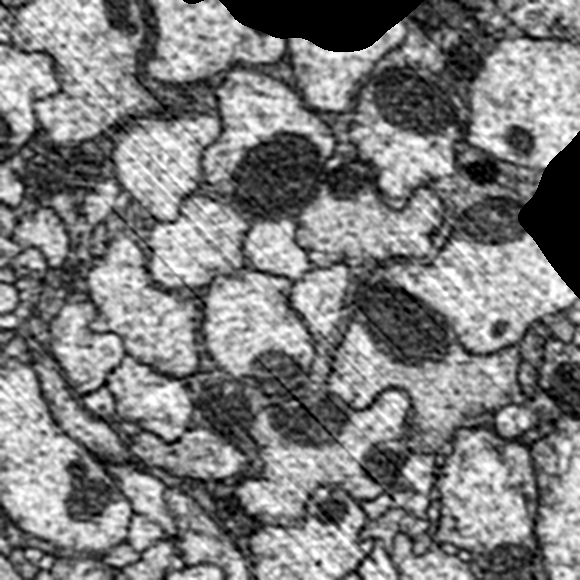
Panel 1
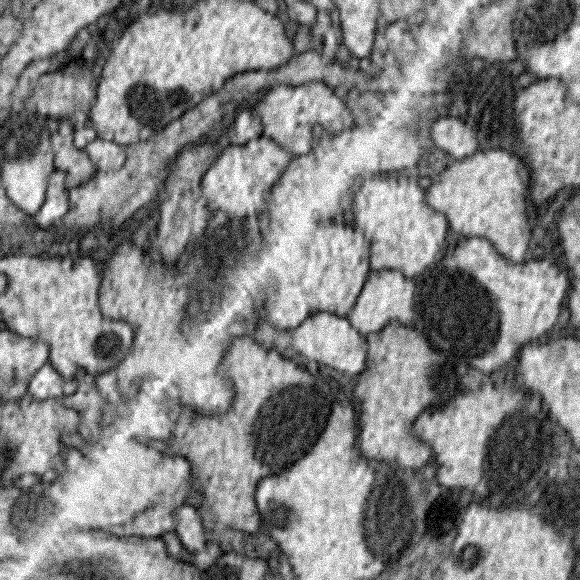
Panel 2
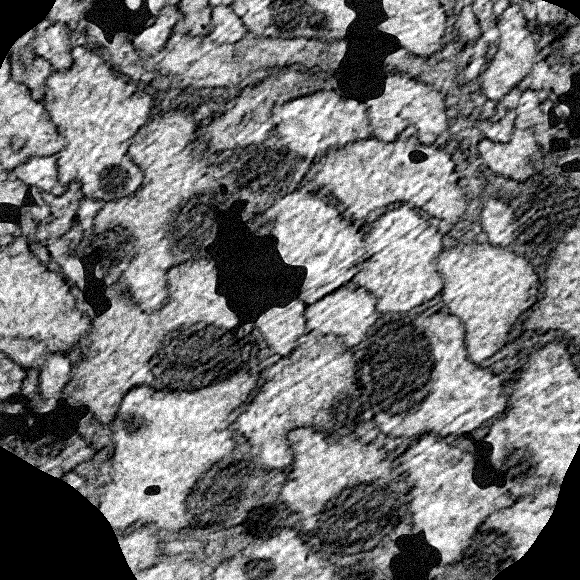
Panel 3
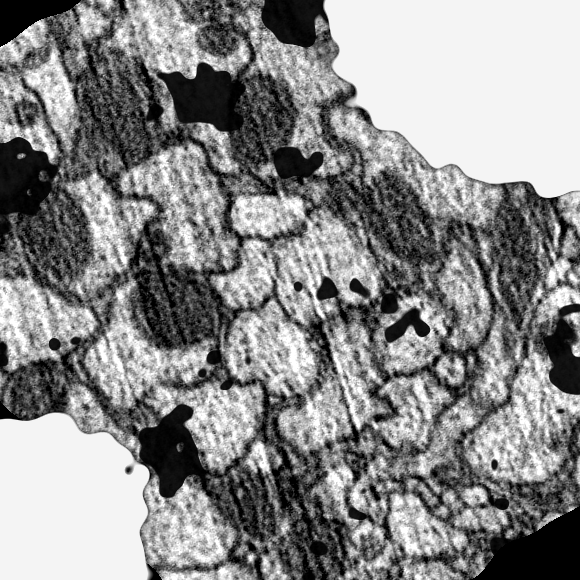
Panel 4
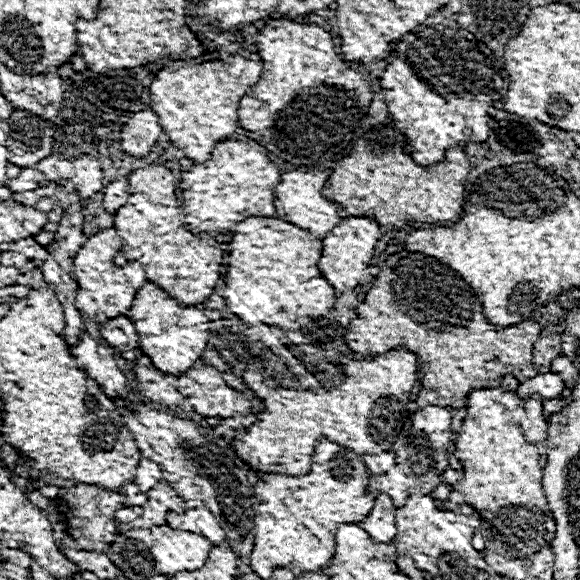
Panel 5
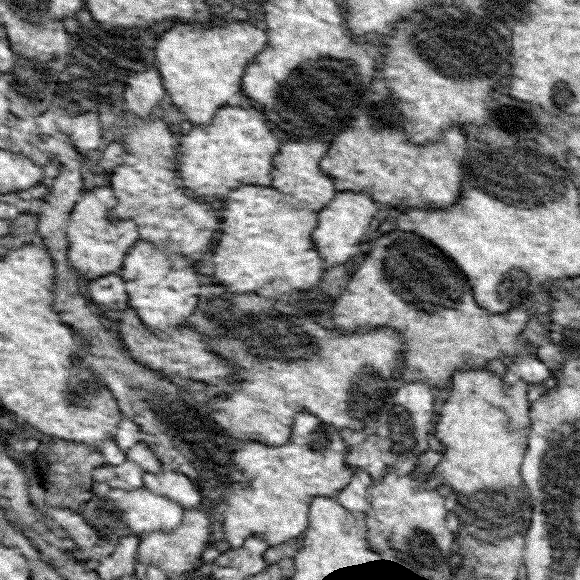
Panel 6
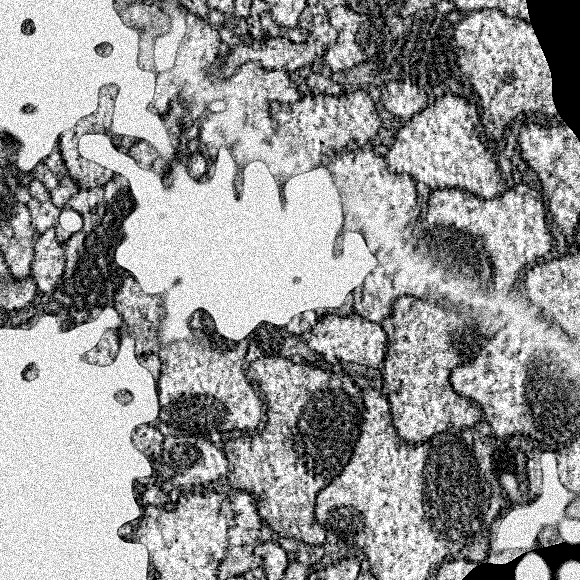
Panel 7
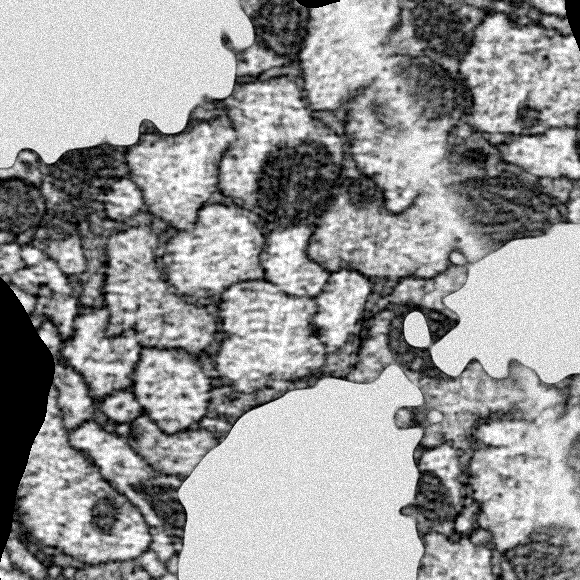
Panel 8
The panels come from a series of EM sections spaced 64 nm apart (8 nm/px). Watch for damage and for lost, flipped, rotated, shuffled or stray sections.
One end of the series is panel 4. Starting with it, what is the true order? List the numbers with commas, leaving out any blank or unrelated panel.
4, 8, 7, 6, 5, 2, 3, 1

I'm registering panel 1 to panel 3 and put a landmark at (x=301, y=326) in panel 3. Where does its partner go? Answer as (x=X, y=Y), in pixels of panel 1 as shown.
(x=311, y=272)

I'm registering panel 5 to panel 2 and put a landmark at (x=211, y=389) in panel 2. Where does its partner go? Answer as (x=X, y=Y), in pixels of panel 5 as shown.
(x=399, y=371)

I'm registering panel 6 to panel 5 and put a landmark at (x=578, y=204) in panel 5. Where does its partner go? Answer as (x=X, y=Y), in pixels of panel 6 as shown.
(x=576, y=195)

